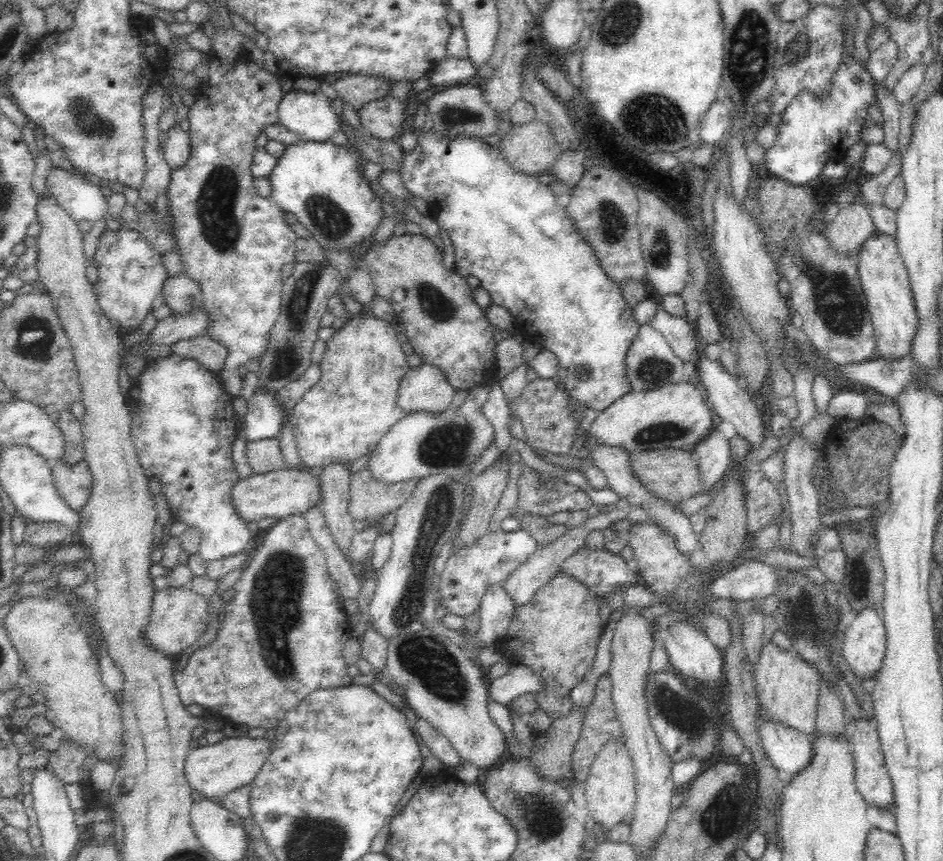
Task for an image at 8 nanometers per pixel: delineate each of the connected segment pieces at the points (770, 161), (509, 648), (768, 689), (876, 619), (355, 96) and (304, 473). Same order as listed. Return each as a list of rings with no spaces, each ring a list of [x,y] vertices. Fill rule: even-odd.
[[[843,48],[842,63],[831,78],[829,93],[825,97],[818,99],[816,94],[808,89],[801,90],[790,104],[781,112],[782,120],[777,126],[778,134],[772,146],[765,150],[763,163],[768,168],[770,175],[774,175],[782,180],[796,185],[805,185],[822,174],[822,168],[826,162],[843,162],[846,152],[850,146],[854,146],[860,140],[860,132],[869,124],[868,106],[877,104],[876,85],[874,77],[867,71],[867,67],[862,66],[858,58],[848,54],[848,50]]]
[[[558,571],[525,605],[516,607],[510,626],[497,640],[497,652],[506,653],[513,664],[525,664],[543,681],[543,689],[534,692],[538,707],[542,708],[552,720],[570,714],[575,702],[570,699],[570,690],[574,688],[593,667],[598,642],[603,633],[600,619],[600,600],[586,586],[575,578]]]
[[[770,640],[766,645],[762,644],[762,650],[760,650],[760,655],[758,656],[758,664],[753,667],[753,678],[757,695],[759,696],[759,704],[761,708],[763,708],[763,712],[765,712],[767,718],[795,728],[798,733],[802,732],[802,734],[808,736],[815,731],[820,676],[813,667],[813,664],[804,662],[792,648],[780,650],[777,646],[774,646]]]
[[[873,608],[858,610],[842,639],[841,654],[863,683],[876,676],[886,654],[887,638],[881,615]]]
[[[350,74],[338,78],[333,87],[337,92],[337,98],[350,104],[356,111],[360,110],[364,104],[388,95],[393,83],[388,77]]]
[[[306,467],[300,469],[280,469],[262,474],[254,474],[250,478],[240,478],[232,490],[232,503],[238,515],[247,523],[259,521],[261,518],[277,519],[292,516],[292,514],[306,513],[320,502],[320,479],[313,476]]]

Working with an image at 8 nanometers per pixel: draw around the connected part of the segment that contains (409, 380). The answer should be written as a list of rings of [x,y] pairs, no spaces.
[[[422,362],[417,367],[410,367],[405,376],[399,382],[397,407],[405,414],[412,412],[430,412],[431,414],[442,414],[450,407],[455,389],[436,365]]]

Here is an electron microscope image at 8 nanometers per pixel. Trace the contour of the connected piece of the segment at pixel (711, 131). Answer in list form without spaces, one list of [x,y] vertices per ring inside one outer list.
[[[714,101],[701,120],[699,128],[701,143],[720,142],[730,126],[731,113],[728,101]]]

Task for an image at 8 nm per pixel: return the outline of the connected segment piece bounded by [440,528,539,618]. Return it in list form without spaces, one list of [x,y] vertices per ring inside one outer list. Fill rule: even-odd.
[[[490,528],[474,544],[462,550],[450,551],[449,558],[441,572],[441,596],[448,612],[466,617],[480,608],[480,600],[490,586],[501,586],[502,582],[539,546],[532,535],[521,528],[507,532],[503,529],[490,531]]]

